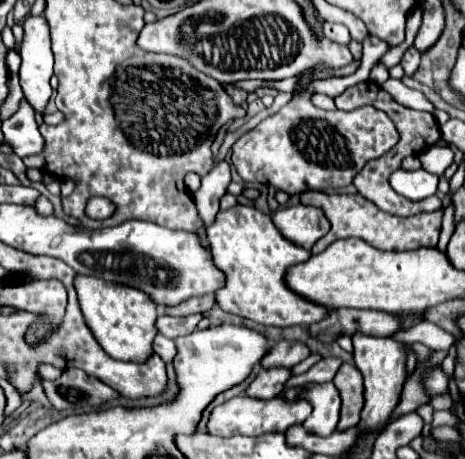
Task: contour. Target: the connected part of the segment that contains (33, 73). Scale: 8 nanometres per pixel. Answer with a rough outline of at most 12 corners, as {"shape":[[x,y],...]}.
{"shape":[[43,16],[23,22],[19,78],[39,112],[51,98],[53,52]]}

